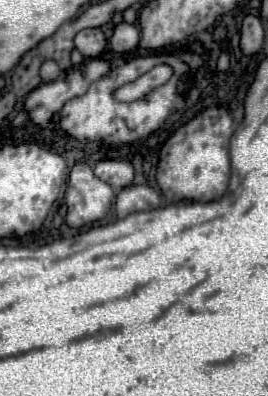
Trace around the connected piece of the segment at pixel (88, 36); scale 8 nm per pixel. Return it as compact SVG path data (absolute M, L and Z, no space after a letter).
M86 28L80 30L74 38L74 46L86 56L86 58L96 58L98 54L102 54L104 46L106 46L106 38L104 32L100 28Z

